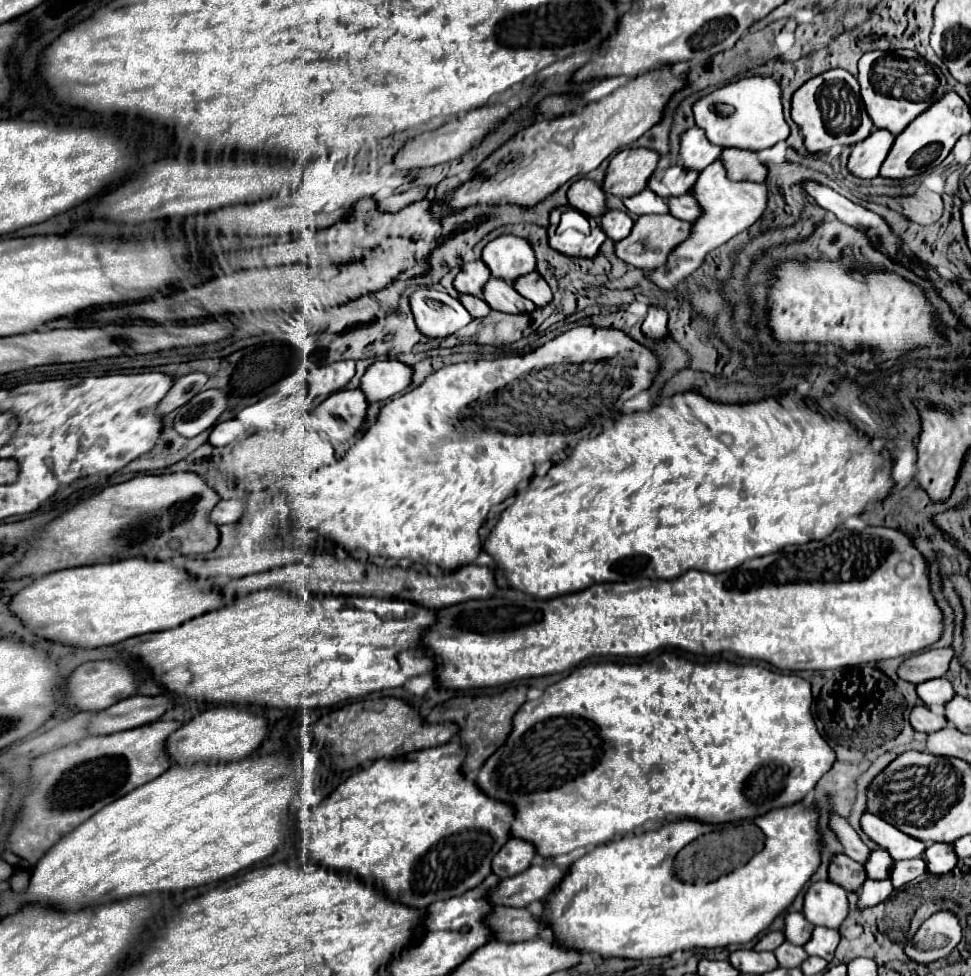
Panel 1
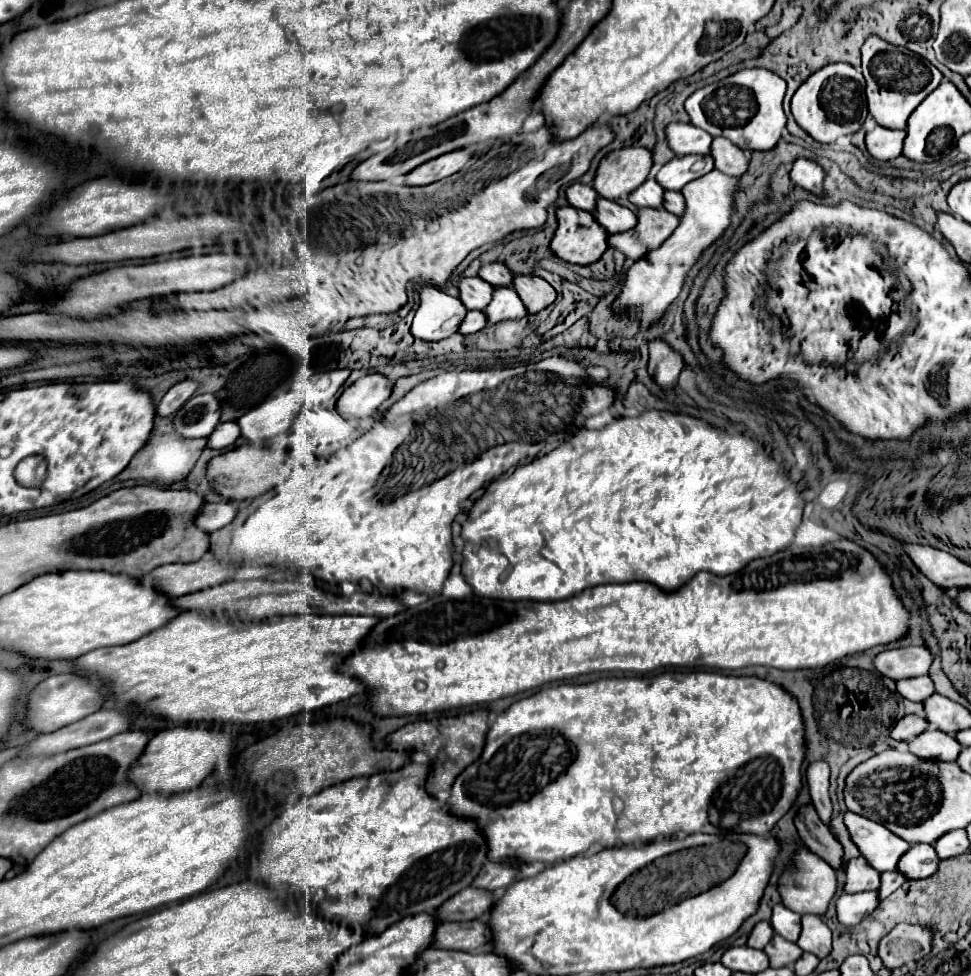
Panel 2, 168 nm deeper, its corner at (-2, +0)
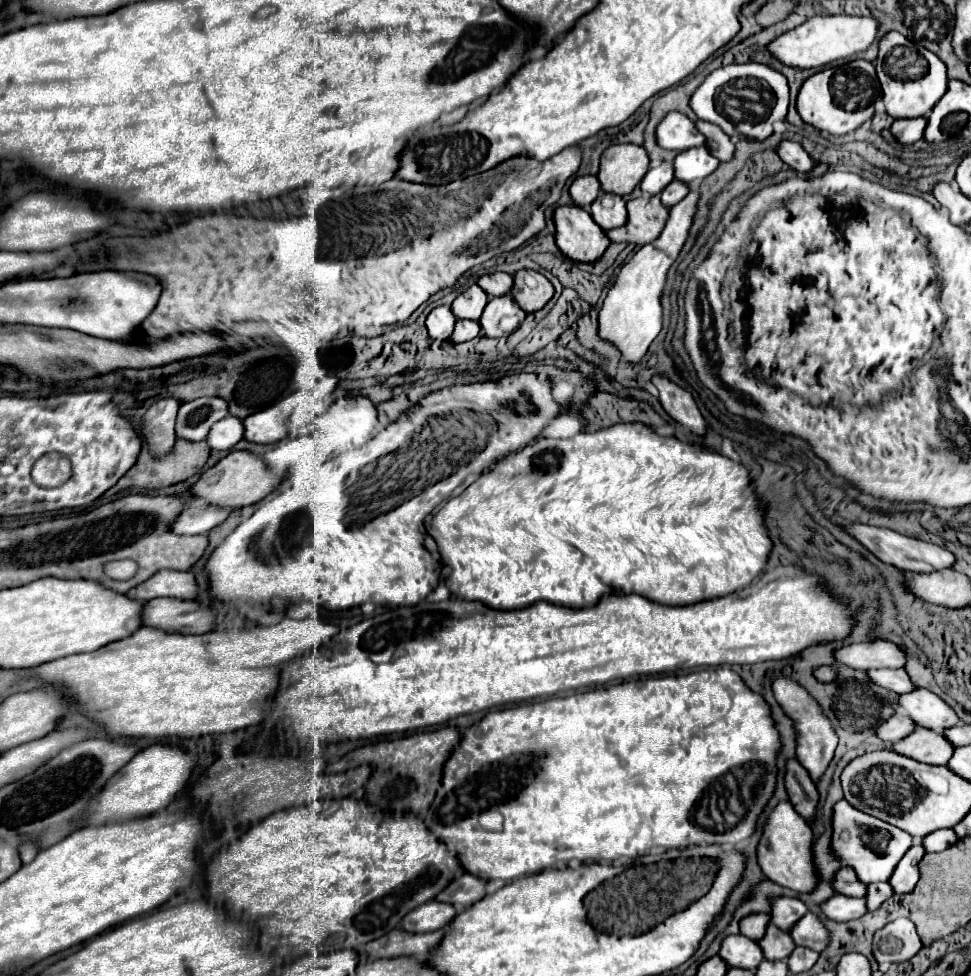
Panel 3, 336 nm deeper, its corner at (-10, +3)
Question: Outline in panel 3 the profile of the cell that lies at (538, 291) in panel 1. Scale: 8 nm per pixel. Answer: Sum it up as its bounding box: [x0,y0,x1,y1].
[512,270,554,312]

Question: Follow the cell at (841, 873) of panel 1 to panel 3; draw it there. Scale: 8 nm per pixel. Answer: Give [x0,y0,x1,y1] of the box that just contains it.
[786,760,818,822]

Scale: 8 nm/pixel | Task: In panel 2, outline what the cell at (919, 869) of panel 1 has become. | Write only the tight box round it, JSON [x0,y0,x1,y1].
[878,871,904,899]

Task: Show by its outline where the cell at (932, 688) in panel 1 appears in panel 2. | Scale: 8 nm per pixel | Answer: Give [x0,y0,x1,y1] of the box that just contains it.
[896,675,934,701]

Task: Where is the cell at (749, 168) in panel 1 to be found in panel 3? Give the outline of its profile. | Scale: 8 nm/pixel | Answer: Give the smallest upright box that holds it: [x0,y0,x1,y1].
[696,120,736,162]

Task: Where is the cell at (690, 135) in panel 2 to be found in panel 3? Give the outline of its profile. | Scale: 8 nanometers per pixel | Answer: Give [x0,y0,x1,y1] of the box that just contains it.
[656,112,706,152]

